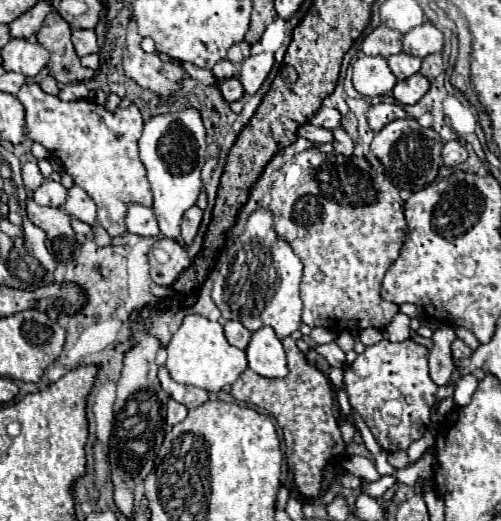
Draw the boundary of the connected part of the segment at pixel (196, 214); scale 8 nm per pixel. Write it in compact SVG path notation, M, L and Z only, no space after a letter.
M192 206L184 216L182 216L182 238L186 244L192 244L196 232L198 232L198 226L202 222L202 210L198 206Z

